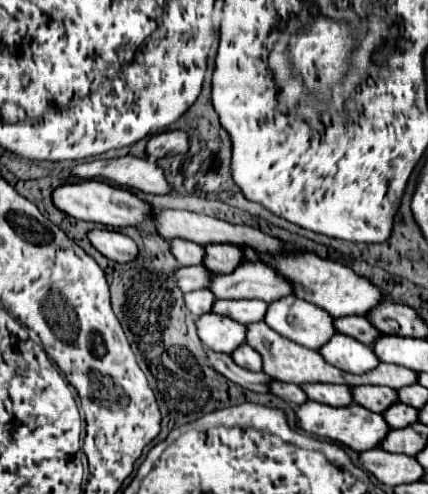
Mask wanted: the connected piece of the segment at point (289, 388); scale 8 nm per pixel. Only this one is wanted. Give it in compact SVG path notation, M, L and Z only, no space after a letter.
M273 382L271 392L291 404L303 404L309 400L307 394L301 390L301 386L293 386L293 384L285 384L285 382Z

